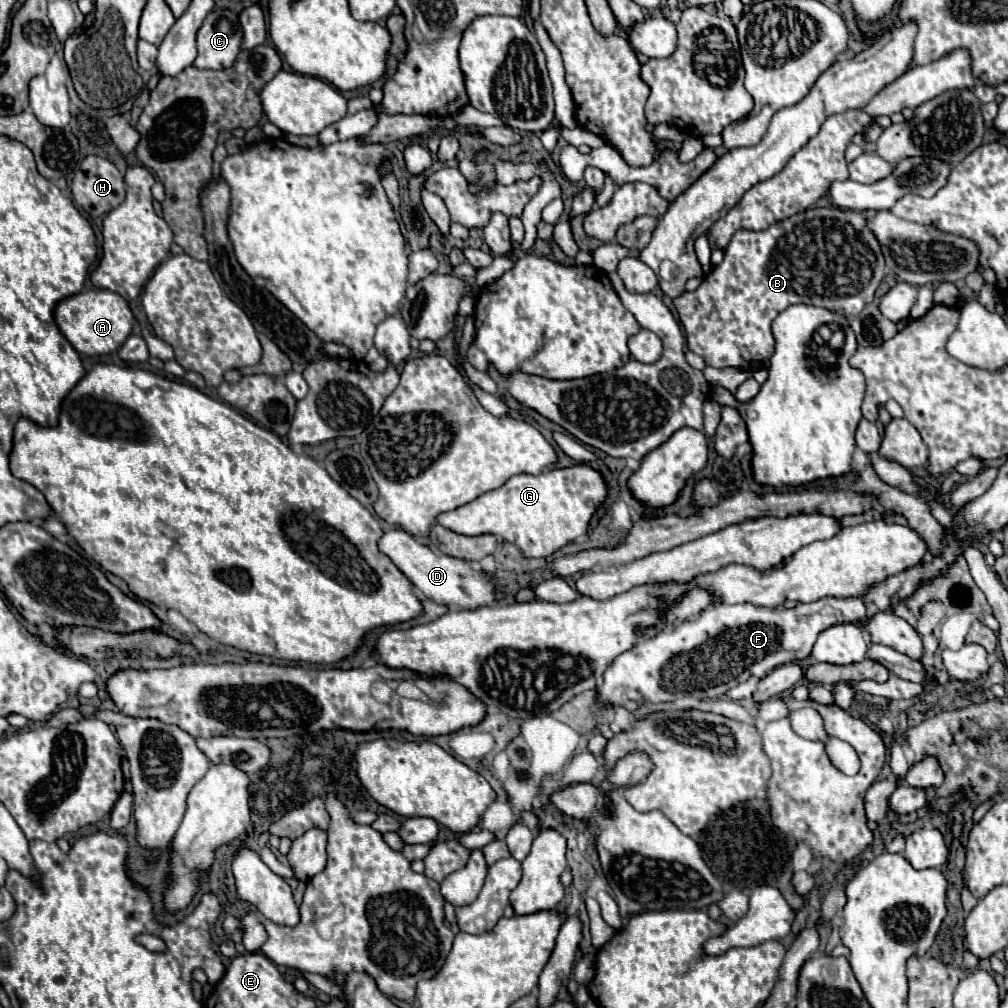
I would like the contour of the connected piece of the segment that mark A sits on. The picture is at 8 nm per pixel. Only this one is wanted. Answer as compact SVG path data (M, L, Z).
M87 290L63 298L55 308L55 322L61 334L77 352L83 352L87 356L101 356L119 350L121 342L125 342L125 338L131 334L135 316L119 294L111 290Z

